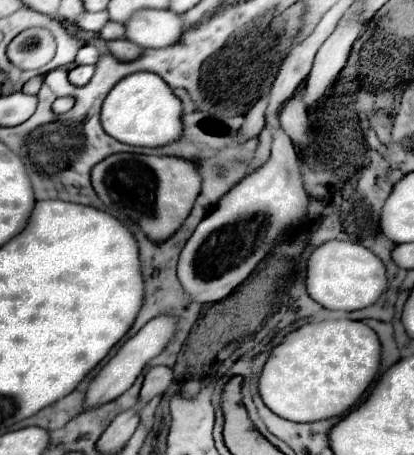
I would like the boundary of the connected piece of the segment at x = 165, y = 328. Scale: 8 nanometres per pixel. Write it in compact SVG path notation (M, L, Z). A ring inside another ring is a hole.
M159 315L159 317L151 319L145 327L141 327L131 339L127 339L119 347L119 351L107 361L107 365L89 381L89 387L85 391L83 409L85 411L95 409L97 405L109 403L115 397L119 397L121 393L125 393L133 385L133 381L137 379L137 375L143 371L143 367L165 349L165 345L171 341L173 333L175 333L175 319L171 315Z

